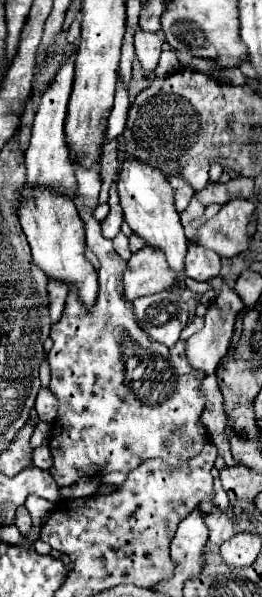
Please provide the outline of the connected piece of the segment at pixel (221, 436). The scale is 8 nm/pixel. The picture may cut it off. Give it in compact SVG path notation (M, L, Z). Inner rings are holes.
M207 376L203 380L203 392L207 396L207 404L205 404L205 410L199 418L199 424L205 428L209 440L217 446L219 456L223 456L227 466L231 466L231 462L235 462L235 458L229 450L229 440L225 434L227 416L223 414L223 396L219 394L219 386L217 386L215 376Z

